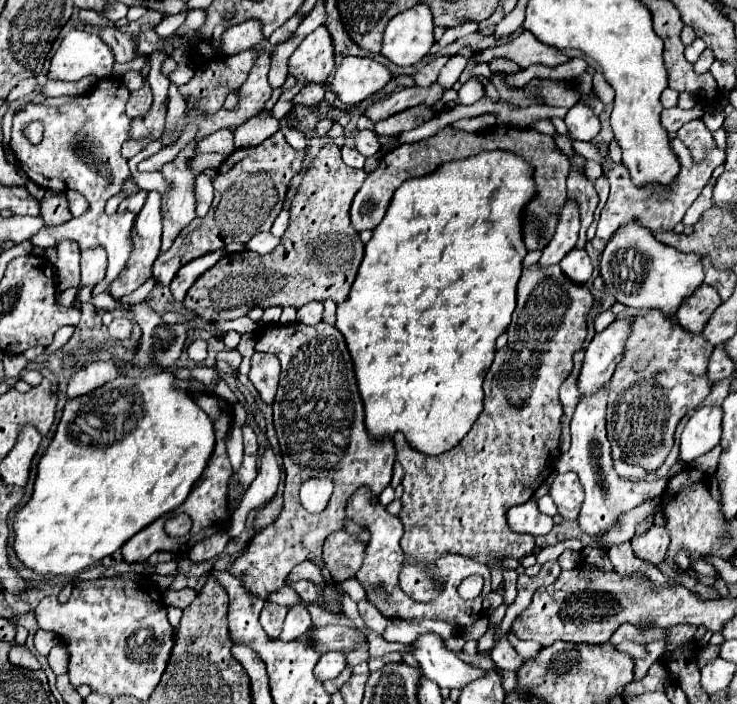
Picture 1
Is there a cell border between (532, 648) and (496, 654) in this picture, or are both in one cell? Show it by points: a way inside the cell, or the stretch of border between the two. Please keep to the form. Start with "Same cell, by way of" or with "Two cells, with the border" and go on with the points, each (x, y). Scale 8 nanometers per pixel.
Two cells, with the border (505, 635), (506, 638), (509, 640), (509, 643), (511, 643), (511, 645), (515, 648), (515, 651), (517, 651), (517, 653), (524, 660)

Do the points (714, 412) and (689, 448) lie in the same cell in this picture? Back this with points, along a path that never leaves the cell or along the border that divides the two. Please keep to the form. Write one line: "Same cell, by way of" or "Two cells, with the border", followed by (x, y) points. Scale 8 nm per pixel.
Same cell, by way of (705, 442)

